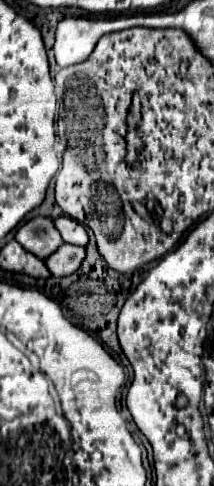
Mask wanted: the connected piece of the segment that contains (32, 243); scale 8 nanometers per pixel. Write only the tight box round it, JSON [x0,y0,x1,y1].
[16,216,62,258]

